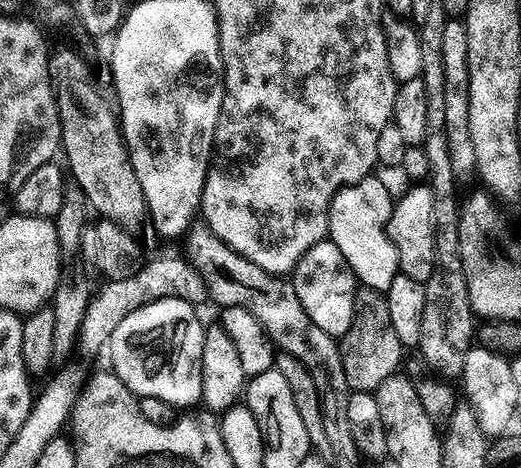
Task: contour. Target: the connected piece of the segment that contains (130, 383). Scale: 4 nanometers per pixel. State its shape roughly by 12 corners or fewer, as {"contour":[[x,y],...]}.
{"contour":[[185,300],[129,312],[109,366],[139,398],[202,399],[205,326]]}

